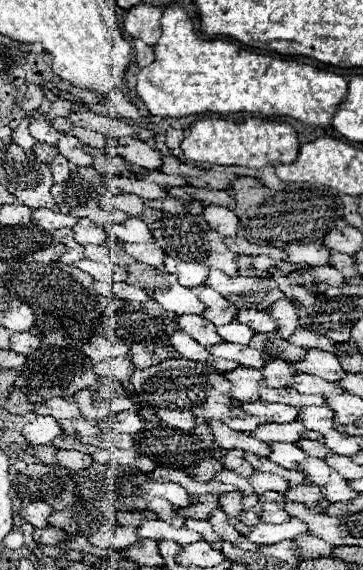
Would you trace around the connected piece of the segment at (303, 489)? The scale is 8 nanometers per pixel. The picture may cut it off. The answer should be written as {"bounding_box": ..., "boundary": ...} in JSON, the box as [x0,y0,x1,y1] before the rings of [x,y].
{"bounding_box":[284,484,330,512],"boundary":[[[314,484],[292,486],[284,496],[286,496],[286,500],[306,504],[312,510],[322,510],[324,512],[330,506],[330,502],[322,496],[322,488],[320,486],[314,486]]]}

